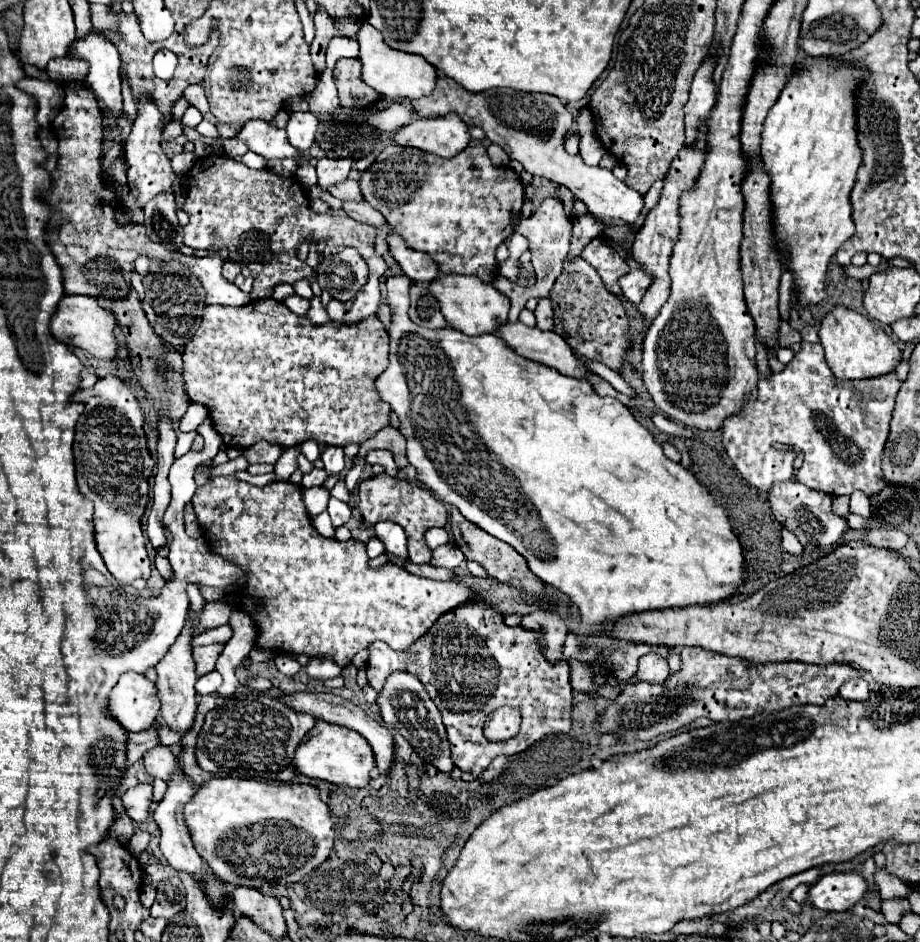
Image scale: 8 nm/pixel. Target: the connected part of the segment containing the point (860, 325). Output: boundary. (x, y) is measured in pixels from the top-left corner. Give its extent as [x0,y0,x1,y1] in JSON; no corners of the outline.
[818,306,902,380]

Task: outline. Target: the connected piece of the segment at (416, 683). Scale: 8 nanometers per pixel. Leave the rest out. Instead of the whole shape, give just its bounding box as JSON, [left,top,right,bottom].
[378,672,454,774]

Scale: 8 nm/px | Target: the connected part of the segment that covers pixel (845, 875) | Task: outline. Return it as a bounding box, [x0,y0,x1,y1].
[808,872,868,912]

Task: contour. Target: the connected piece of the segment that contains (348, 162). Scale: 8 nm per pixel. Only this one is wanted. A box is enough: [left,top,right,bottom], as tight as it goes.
[316,158,354,190]

